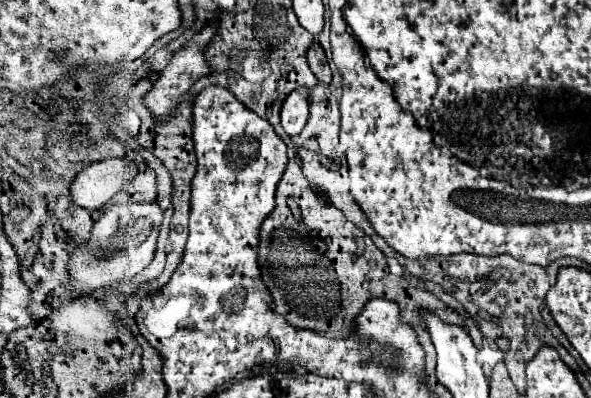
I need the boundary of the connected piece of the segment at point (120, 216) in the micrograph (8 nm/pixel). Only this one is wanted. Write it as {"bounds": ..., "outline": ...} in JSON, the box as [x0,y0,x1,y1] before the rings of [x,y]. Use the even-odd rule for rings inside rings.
{"bounds":[68,200,162,296],"outline":[[[156,200],[152,202],[122,202],[104,210],[104,214],[94,222],[92,236],[70,256],[68,272],[72,284],[68,286],[68,296],[84,296],[96,288],[110,286],[118,280],[134,278],[142,272],[154,258],[156,238],[162,224],[162,208]]]}

